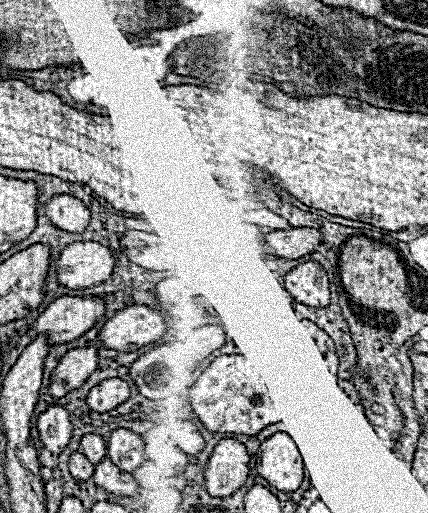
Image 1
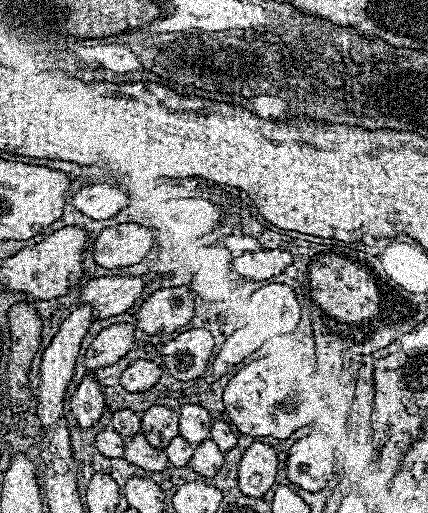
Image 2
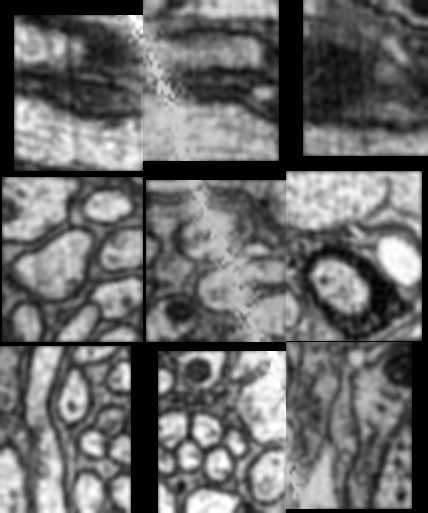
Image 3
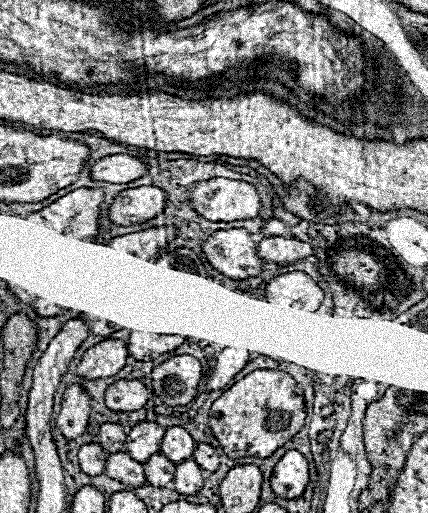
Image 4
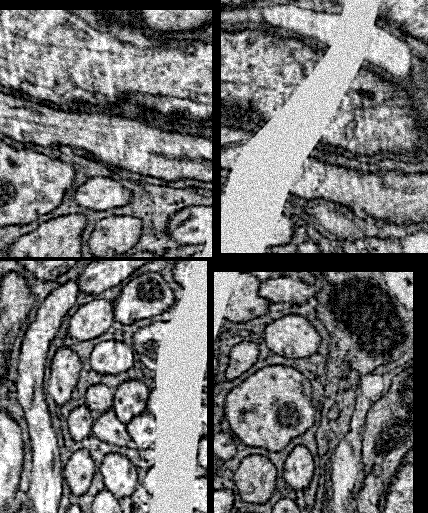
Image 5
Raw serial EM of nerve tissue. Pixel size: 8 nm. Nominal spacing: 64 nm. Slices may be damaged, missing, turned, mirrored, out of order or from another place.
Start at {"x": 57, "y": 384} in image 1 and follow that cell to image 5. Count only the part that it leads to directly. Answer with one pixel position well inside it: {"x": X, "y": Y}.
{"x": 94, "y": 319}

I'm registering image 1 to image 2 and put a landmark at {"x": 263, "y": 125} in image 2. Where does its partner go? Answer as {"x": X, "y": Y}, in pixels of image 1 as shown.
{"x": 295, "y": 107}

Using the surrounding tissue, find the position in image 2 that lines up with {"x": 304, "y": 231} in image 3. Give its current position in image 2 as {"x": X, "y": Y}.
{"x": 307, "y": 232}

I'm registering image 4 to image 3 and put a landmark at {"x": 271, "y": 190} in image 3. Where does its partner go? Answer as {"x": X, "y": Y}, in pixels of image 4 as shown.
{"x": 280, "y": 163}

